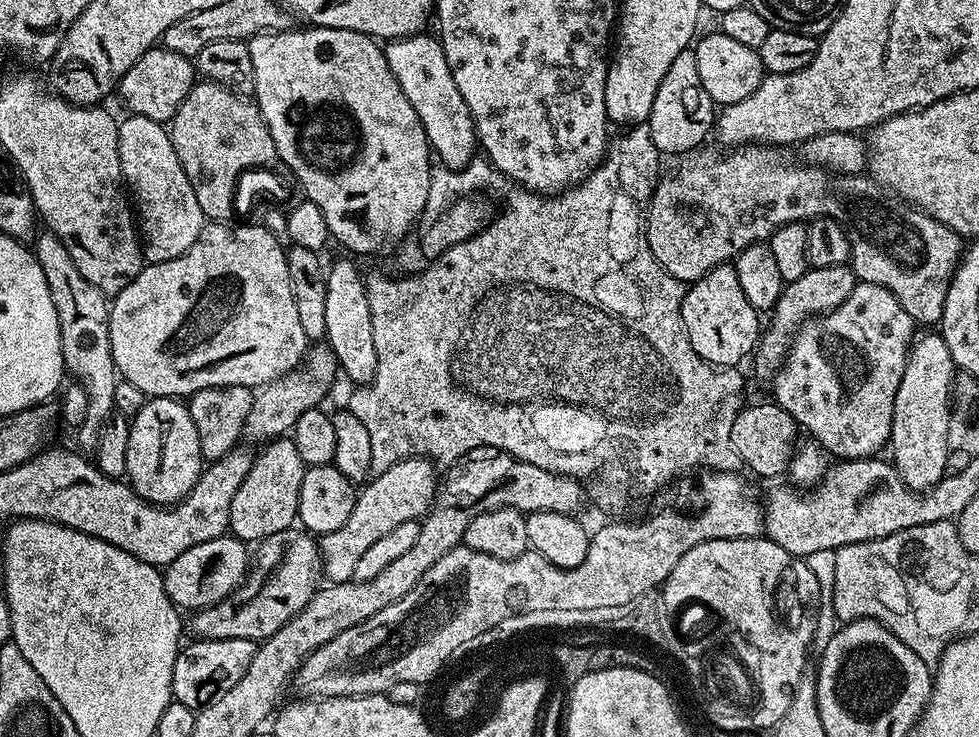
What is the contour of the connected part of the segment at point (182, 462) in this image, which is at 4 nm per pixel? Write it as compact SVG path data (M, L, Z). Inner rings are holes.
M170 396L145 399L142 410L130 420L130 447L126 456L126 480L142 499L171 506L190 494L202 471L200 439L187 403Z

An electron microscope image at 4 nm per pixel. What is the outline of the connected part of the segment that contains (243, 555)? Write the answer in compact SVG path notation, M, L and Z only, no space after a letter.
M231 534L214 538L210 542L201 542L186 550L186 554L178 554L174 562L163 565L162 575L168 597L181 610L199 610L213 608L218 602L228 599L241 587L250 568L250 548L245 541L236 539Z

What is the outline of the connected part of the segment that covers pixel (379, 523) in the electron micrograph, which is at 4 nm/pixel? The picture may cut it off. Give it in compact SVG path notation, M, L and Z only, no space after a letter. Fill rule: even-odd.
M411 456L409 460L399 460L390 470L377 472L357 491L354 510L350 510L350 518L338 530L325 532L319 537L320 559L322 561L322 572L325 577L333 584L347 584L352 579L354 570L358 567L358 562L362 559L362 554L378 542L378 538L390 534L390 530L402 526L402 522L420 520L432 511L432 501L436 499L438 491L438 472L437 465L427 458Z

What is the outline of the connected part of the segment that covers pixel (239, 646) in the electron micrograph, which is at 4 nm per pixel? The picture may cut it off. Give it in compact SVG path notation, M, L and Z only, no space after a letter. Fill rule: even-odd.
M230 638L229 640L193 639L193 644L185 643L174 662L174 678L172 694L175 703L193 710L210 706L210 702L218 702L226 690L230 690L246 674L246 666L254 658L258 644L255 640Z

